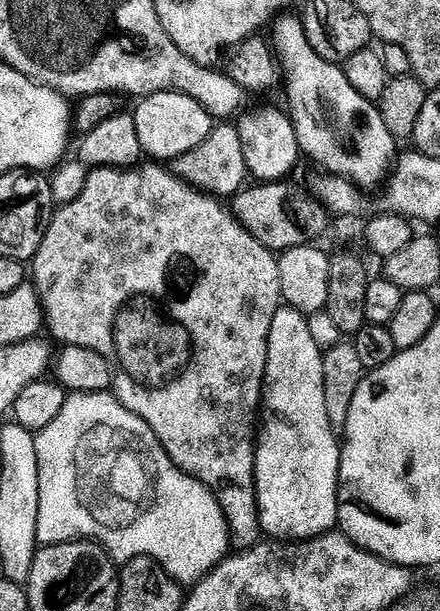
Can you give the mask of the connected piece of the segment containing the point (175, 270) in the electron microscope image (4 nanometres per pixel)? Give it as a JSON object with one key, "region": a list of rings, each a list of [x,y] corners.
{"region":[[[141,164],[128,170],[103,168],[89,171],[89,179],[87,184],[83,184],[83,192],[79,192],[79,200],[60,207],[54,213],[51,224],[43,236],[43,244],[39,244],[39,252],[31,259],[31,282],[41,294],[47,315],[47,330],[50,330],[61,344],[92,350],[113,346],[112,357],[115,359],[116,369],[120,371],[115,378],[117,399],[148,424],[151,432],[155,432],[159,444],[163,444],[167,456],[183,474],[189,474],[195,480],[199,480],[213,493],[219,508],[225,514],[225,522],[229,525],[230,547],[237,552],[254,550],[263,538],[255,478],[259,411],[263,406],[271,320],[275,320],[275,312],[283,306],[278,255],[253,239],[228,209],[221,210],[222,203],[218,199],[186,185],[180,178],[174,177],[166,167],[164,170],[161,167],[164,165],[145,165]]]}

